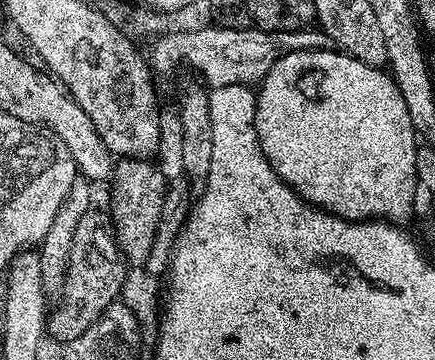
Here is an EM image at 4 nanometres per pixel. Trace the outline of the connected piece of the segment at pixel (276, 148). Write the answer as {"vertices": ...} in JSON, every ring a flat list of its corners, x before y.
{"vertices":[[340,49,328,51,296,51,287,53,271,65,255,91,257,108,255,109,255,121,253,128,259,137,259,145,263,157,275,169,275,173,290,189,301,198,304,203,310,203,320,211,326,211,328,215,337,215,341,219,354,221,388,221,394,225,404,224,405,218,413,211,413,198,419,195,417,170,415,169,415,157,419,146,419,136,411,125,411,113,407,113,407,105,397,88,397,82,393,80,388,70,372,67,363,61,359,61,354,55,346,55]]}

